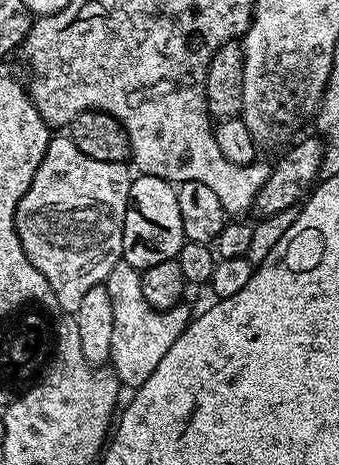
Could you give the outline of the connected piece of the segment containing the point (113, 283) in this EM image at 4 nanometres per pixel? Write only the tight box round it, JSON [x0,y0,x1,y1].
[104,259,192,390]

